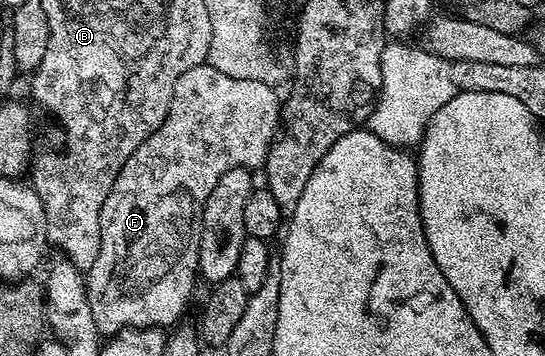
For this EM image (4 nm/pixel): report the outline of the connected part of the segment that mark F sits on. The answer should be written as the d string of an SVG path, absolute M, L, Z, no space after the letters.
M209 62L196 66L180 78L176 78L174 93L170 99L170 112L164 118L164 122L128 158L123 169L118 172L116 182L112 182L112 190L104 202L99 218L100 248L95 262L89 271L85 273L85 283L87 292L87 302L91 306L92 318L98 327L99 333L117 334L124 328L162 328L170 324L174 326L183 319L182 311L186 308L186 303L190 300L190 295L194 292L194 279L199 279L198 271L198 247L200 246L200 234L202 233L202 218L200 213L203 210L204 194L211 193L216 189L216 184L220 182L224 173L234 168L244 168L247 170L261 169L265 165L270 148L273 146L276 137L280 132L280 96L273 87L262 82L252 82L248 78L232 78L228 74L220 74Z

